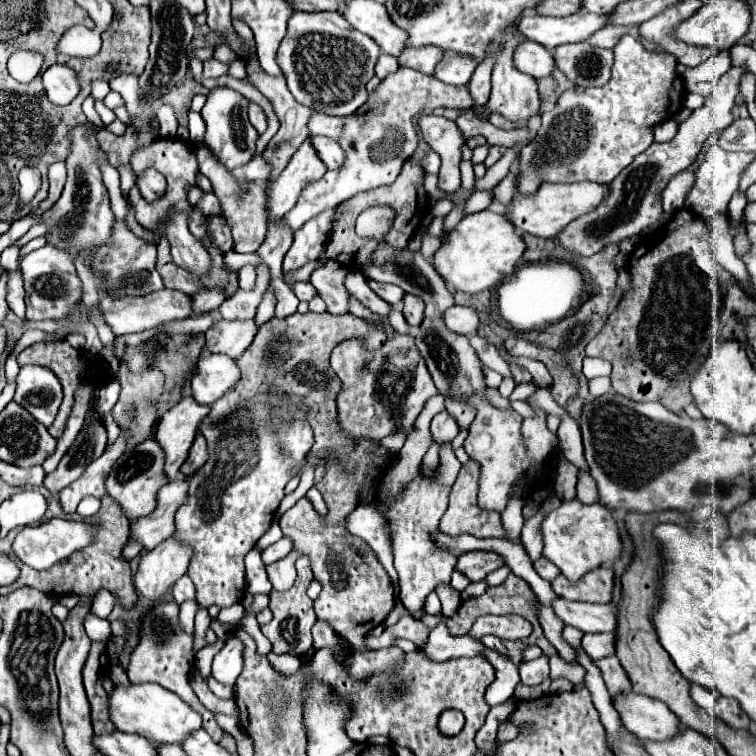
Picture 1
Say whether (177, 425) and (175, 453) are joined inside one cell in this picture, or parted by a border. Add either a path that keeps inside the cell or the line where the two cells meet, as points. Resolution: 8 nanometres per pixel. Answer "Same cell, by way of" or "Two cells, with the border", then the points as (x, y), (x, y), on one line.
Same cell, by way of (174, 436)

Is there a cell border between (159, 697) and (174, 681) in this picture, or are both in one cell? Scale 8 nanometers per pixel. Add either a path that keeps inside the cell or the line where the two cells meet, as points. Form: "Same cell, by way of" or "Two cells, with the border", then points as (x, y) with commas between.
Two cells, with the border (131, 683), (156, 683), (166, 688), (166, 690), (177, 694), (192, 710), (200, 714), (203, 720), (202, 727)

